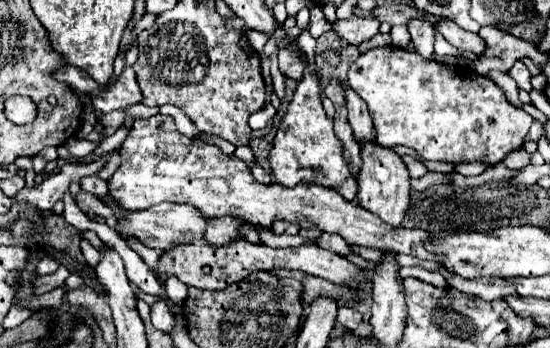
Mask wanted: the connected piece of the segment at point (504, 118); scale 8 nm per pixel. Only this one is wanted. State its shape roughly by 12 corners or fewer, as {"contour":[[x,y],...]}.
{"contour":[[395,46],[349,86],[375,140],[497,164],[533,118],[467,66]]}

